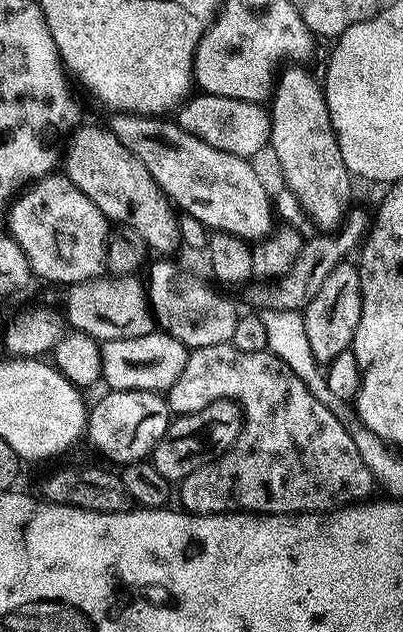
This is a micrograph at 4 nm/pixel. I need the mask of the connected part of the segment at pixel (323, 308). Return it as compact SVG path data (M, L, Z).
M345 260L335 266L322 280L322 288L314 295L314 300L304 307L304 323L306 324L306 340L310 344L310 352L317 363L333 362L338 355L346 352L354 340L354 332L358 328L358 320L362 316L362 292L360 291L360 271L351 261Z

